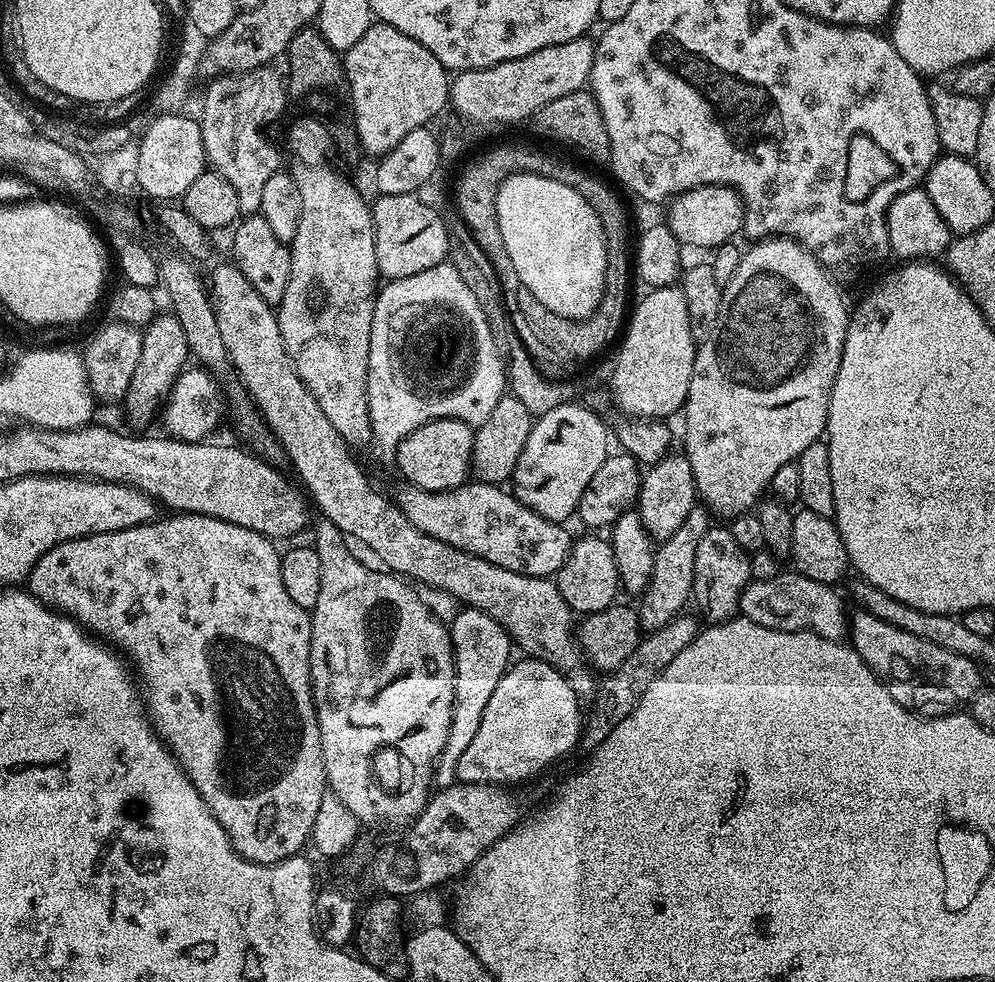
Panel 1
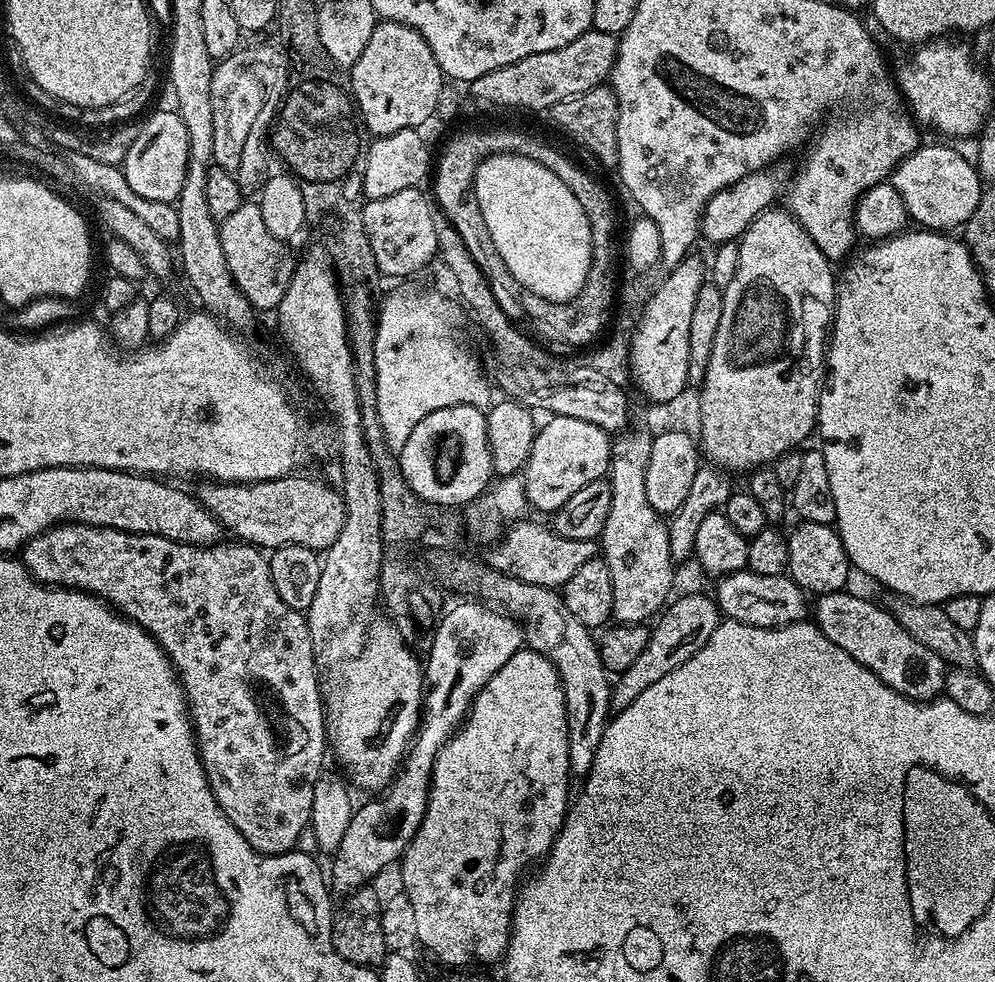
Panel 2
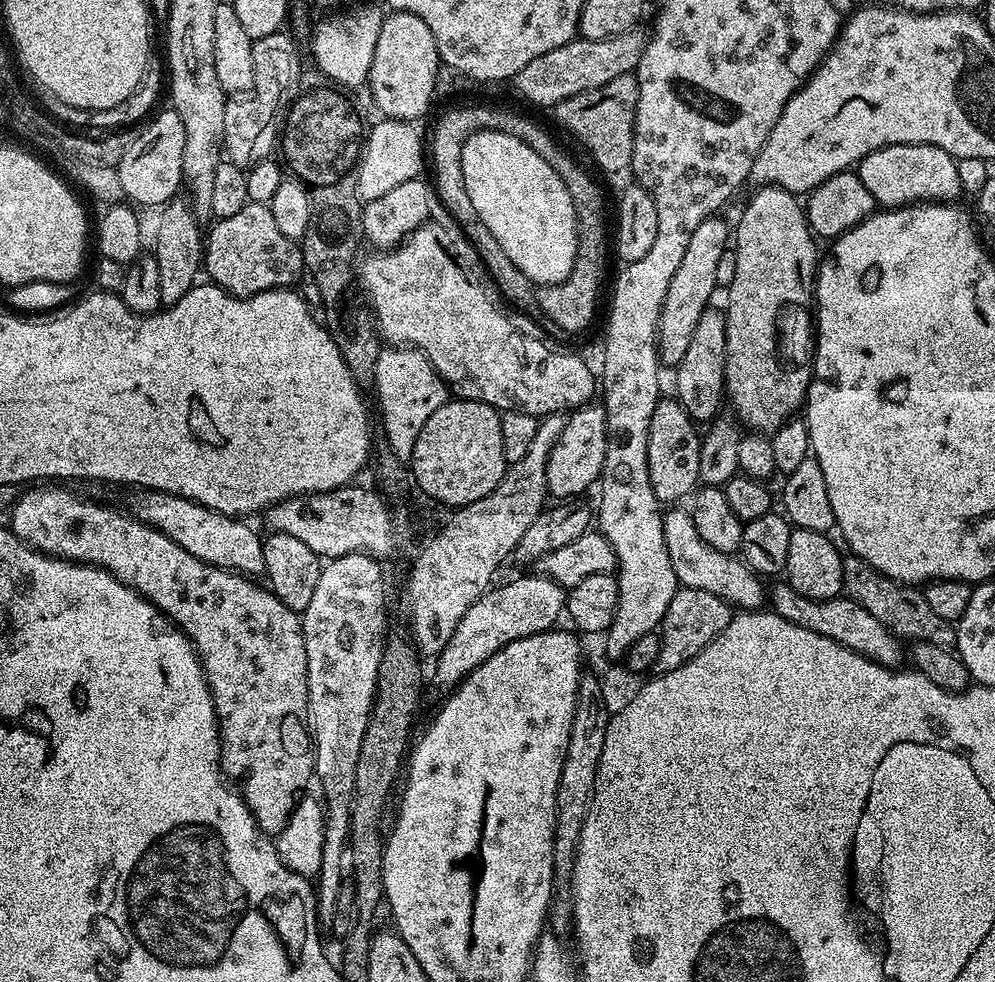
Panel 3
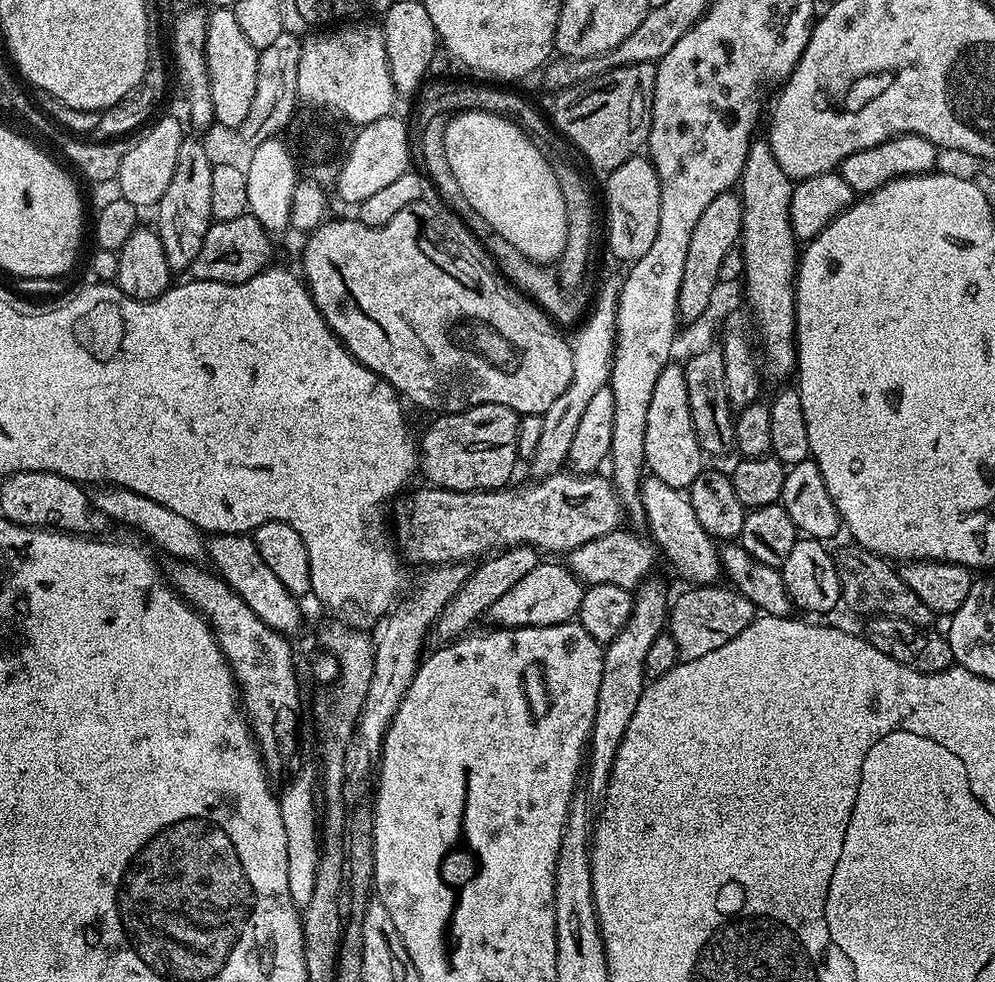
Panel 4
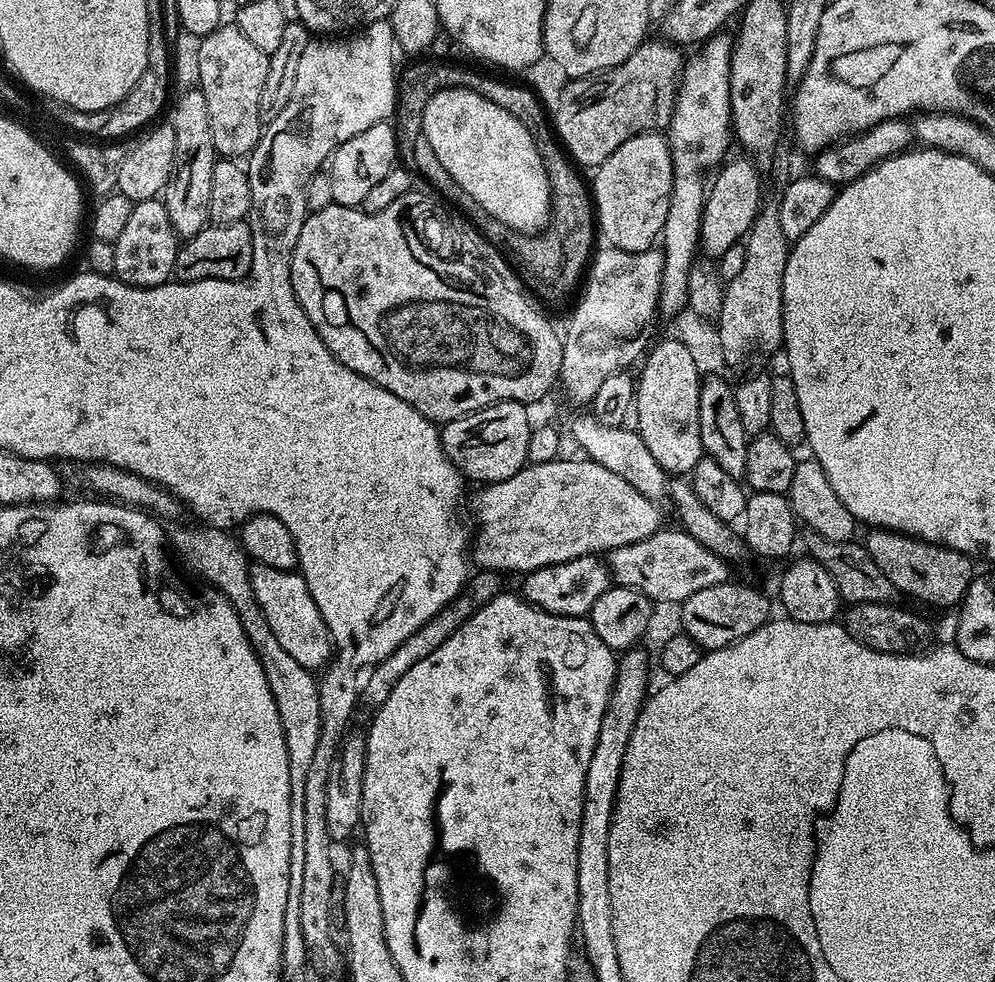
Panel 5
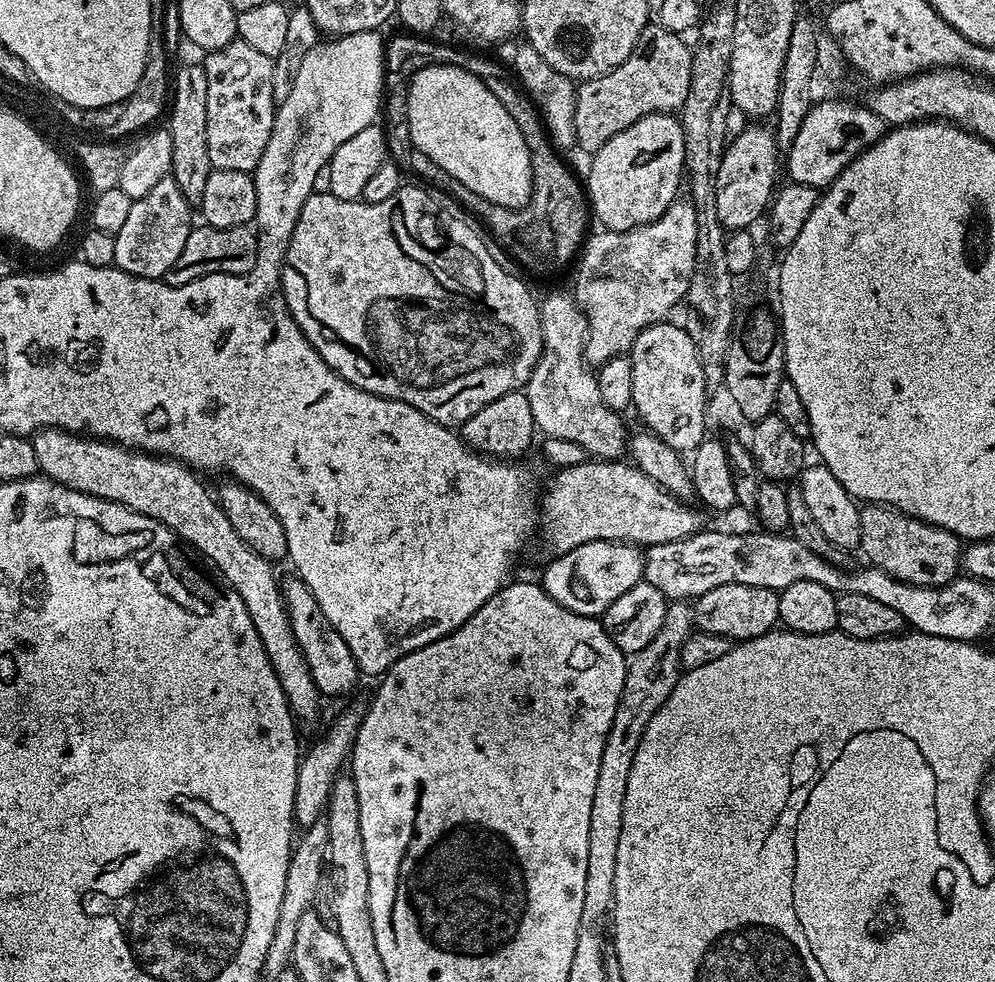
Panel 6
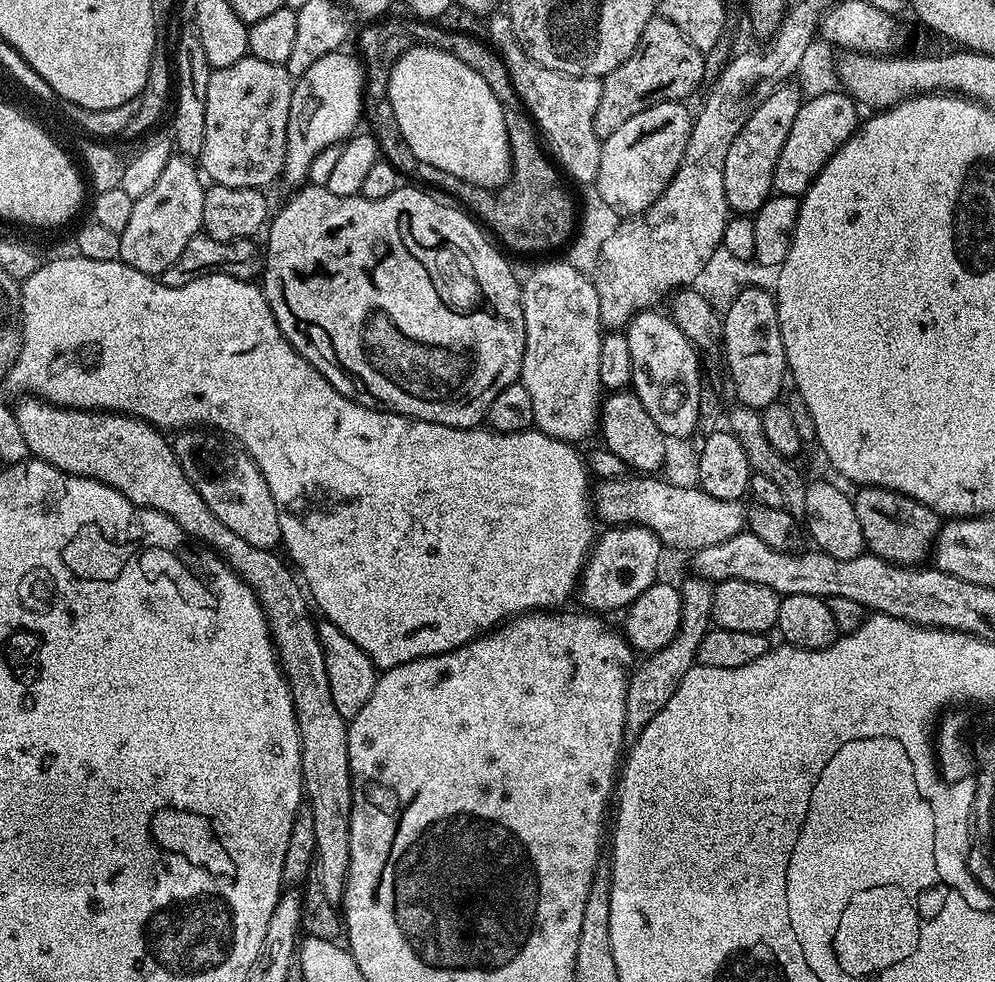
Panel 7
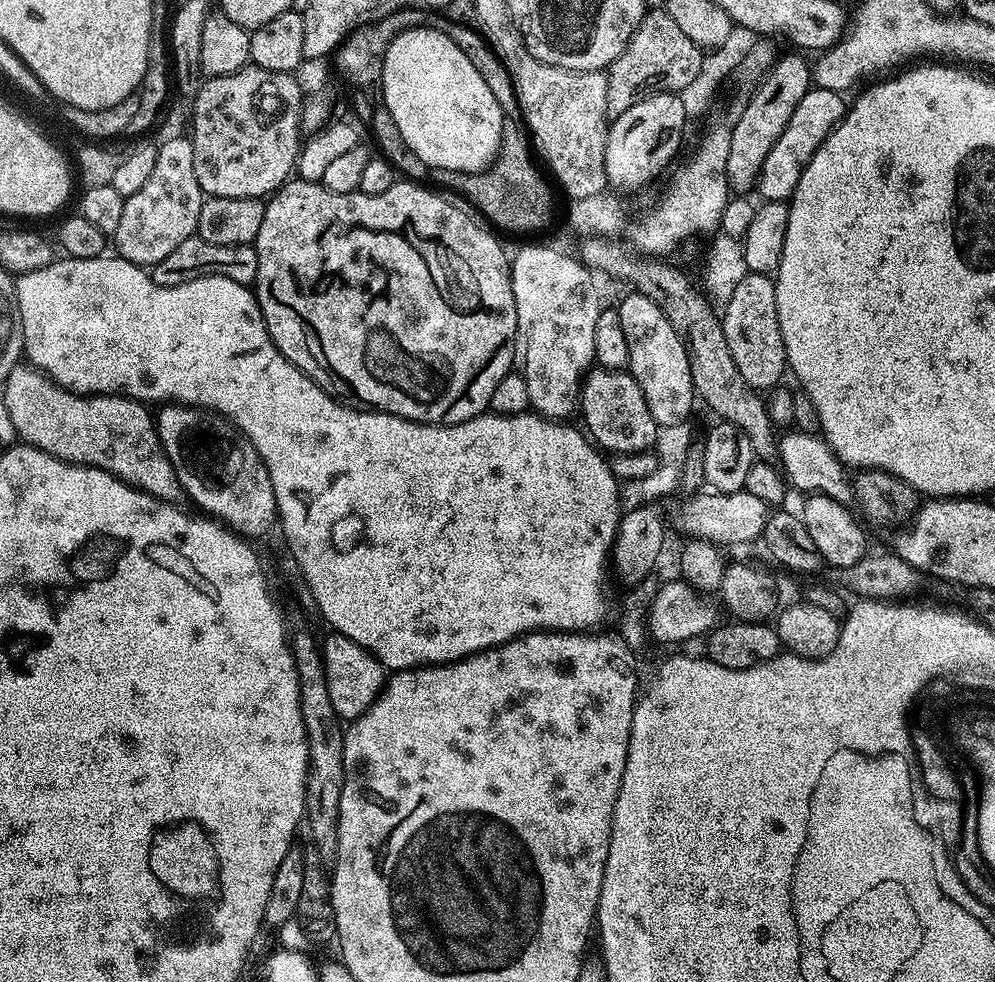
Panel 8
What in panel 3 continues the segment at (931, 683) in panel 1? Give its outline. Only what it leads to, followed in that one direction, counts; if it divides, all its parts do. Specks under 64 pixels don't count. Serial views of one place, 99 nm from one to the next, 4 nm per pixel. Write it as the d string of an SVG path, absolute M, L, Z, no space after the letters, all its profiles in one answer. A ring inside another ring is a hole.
M786 582L778 583L780 584L776 585L773 590L771 587L768 600L771 609L780 617L786 618L796 626L801 626L804 630L810 630L814 634L822 634L822 638L830 638L841 644L842 647L854 650L882 666L895 669L901 667L900 647L902 647L902 641L900 637L892 635L892 631L886 626L882 626L882 622L878 622L878 618L874 618L874 614L870 614L870 610L862 610L862 606L858 606L858 602L847 598L835 600L806 598L804 595L798 594Z

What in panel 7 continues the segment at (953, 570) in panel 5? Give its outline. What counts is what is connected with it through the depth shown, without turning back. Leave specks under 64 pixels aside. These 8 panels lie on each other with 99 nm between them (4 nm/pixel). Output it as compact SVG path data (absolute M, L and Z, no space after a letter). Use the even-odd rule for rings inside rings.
M860 486L852 496L854 515L862 526L864 547L869 553L891 564L920 566L929 559L930 545L940 531L942 518L930 506L901 492L878 486Z

